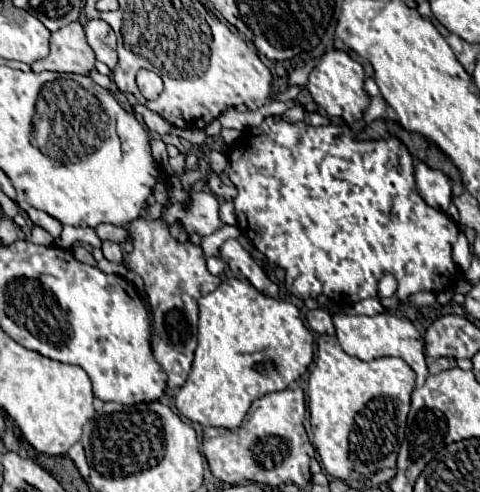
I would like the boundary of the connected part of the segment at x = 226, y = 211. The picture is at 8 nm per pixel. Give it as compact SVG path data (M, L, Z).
M225 201L225 203L221 205L221 209L219 209L219 217L221 217L221 221L223 221L225 225L229 225L229 223L237 223L237 217L235 217L233 203L231 203L231 201Z

